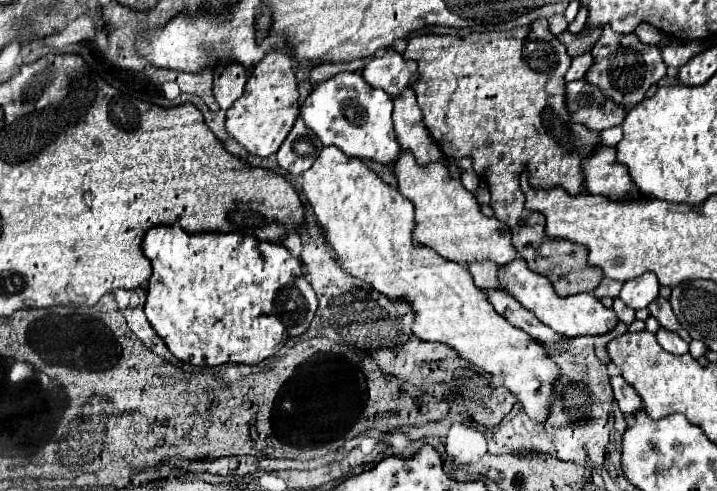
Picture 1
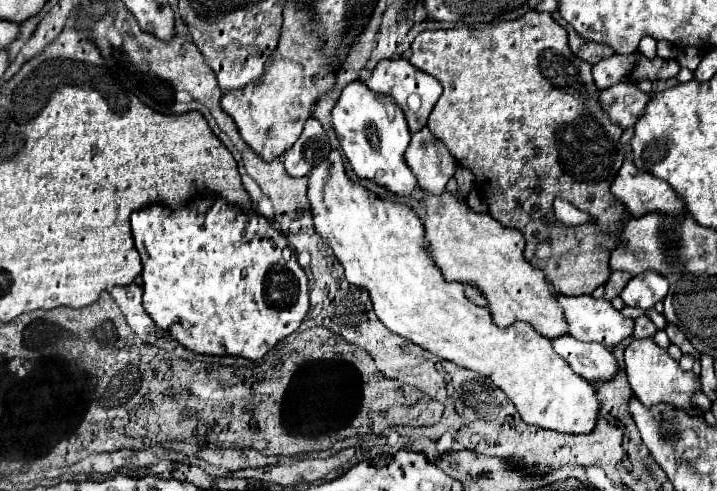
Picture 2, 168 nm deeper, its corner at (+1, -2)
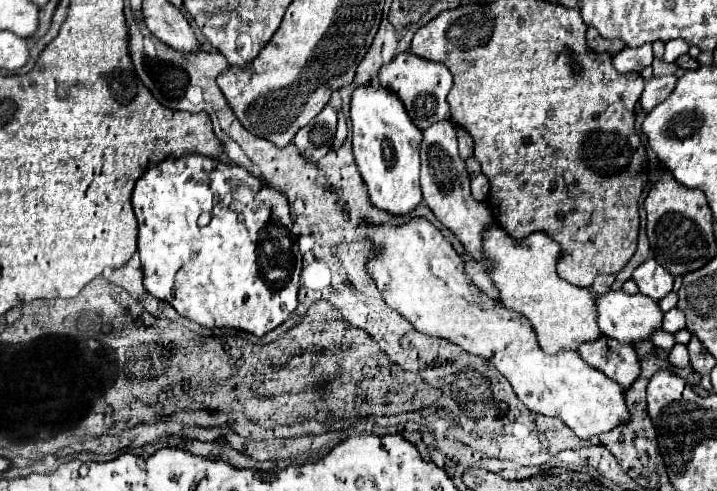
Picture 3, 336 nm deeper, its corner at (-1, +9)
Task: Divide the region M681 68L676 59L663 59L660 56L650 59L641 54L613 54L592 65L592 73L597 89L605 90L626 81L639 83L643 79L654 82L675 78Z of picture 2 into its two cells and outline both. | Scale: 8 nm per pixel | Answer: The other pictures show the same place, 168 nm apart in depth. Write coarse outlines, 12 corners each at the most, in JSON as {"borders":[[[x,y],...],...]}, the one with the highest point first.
{"borders":[[[640,54],[617,55],[592,65],[597,89],[630,81]],[[640,54],[630,83],[668,80],[681,70],[676,59],[650,59]]]}

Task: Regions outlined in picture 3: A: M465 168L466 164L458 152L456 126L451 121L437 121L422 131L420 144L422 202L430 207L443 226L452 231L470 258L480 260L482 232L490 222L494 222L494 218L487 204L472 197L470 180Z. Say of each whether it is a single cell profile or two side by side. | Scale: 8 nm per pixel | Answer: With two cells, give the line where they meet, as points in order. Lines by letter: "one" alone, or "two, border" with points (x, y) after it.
A: one

